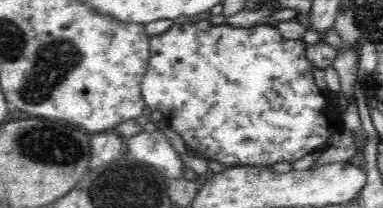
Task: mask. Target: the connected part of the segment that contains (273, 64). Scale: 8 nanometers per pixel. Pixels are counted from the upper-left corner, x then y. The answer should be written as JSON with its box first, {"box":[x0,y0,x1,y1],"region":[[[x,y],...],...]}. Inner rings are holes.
{"box":[141,20,342,167],"region":[[[209,20],[192,21],[186,24],[173,23],[160,35],[150,37],[149,67],[146,68],[145,76],[141,81],[141,94],[145,104],[151,111],[161,111],[163,121],[174,129],[184,140],[185,145],[202,154],[203,157],[212,161],[218,161],[221,165],[238,167],[238,165],[274,165],[274,163],[294,163],[302,159],[304,155],[323,149],[334,133],[342,128],[341,111],[328,96],[316,86],[312,76],[314,68],[306,55],[307,43],[302,40],[287,40],[276,28],[276,23],[261,23],[249,28],[230,27],[228,24],[220,24],[218,27],[210,27]]]}

